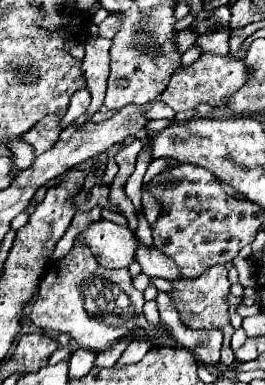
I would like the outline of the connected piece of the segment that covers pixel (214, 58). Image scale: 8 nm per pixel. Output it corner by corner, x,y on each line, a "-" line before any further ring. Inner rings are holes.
204,53
196,63
192,63
186,69
180,69
172,75
166,91
162,93
162,101
172,107
174,111
186,111
196,109
200,103
208,103
212,107
222,105
222,99
226,95
232,95
236,89
244,85
244,79
248,77
248,69
244,67
242,59
234,59
230,55
212,55

